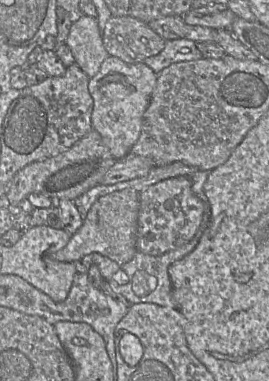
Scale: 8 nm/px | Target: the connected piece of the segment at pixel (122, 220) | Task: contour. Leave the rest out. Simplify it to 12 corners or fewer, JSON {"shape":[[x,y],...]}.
{"shape":[[139,193],[99,197],[67,245],[75,262],[99,253],[119,265],[136,253]]}

